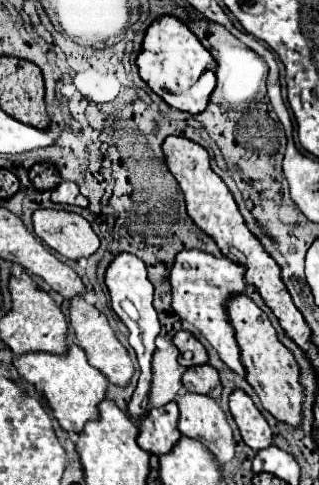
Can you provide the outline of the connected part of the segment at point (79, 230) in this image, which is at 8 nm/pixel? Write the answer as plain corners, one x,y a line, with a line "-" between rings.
37,209
33,213
33,227
35,233
57,253
61,253
67,259
81,259
81,257
91,257
97,249
99,249
99,237
95,235
95,231
91,229
91,223
71,211
63,211
63,209

